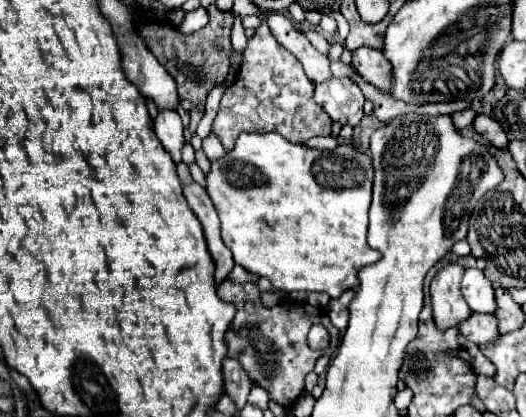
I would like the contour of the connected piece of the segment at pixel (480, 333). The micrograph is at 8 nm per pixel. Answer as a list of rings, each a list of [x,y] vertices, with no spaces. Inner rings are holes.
[[[471,314],[471,320],[463,320],[463,324],[459,324],[459,332],[477,346],[497,342],[501,336],[493,314]]]

